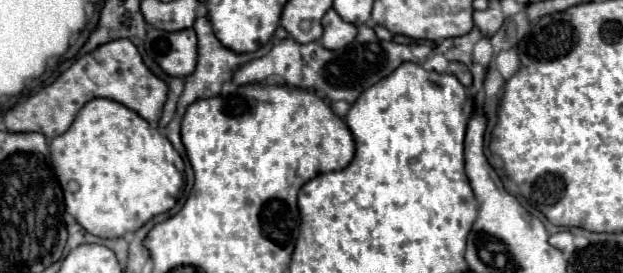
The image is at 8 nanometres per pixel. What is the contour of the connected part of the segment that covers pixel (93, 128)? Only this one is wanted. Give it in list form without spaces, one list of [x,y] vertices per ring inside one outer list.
[[[112,99],[88,101],[70,129],[52,139],[50,153],[54,173],[64,191],[66,211],[96,237],[122,237],[128,231],[138,231],[154,215],[172,209],[184,185],[184,161],[172,143],[138,113]]]

